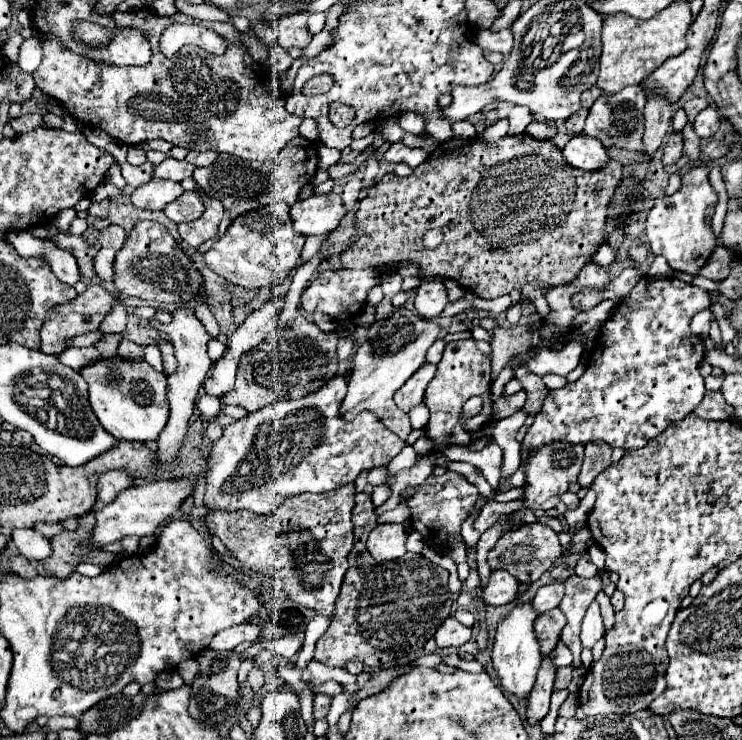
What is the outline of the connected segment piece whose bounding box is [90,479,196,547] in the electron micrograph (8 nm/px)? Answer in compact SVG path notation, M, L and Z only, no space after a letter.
M164 479L164 481L152 481L140 487L130 487L122 491L114 503L96 511L96 527L92 531L90 545L104 547L126 535L136 535L136 537L154 535L158 525L170 519L184 503L184 499L188 499L194 493L194 489L196 489L196 483L192 483L190 479Z

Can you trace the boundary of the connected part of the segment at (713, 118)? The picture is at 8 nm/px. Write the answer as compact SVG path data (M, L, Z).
M706 107L694 121L694 131L698 137L712 137L720 127L720 115L714 107Z

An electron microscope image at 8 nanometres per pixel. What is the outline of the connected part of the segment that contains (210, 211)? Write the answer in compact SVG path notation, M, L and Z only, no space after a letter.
M202 195L202 199L204 199L204 207L206 207L204 215L190 223L178 225L180 237L194 249L198 249L204 241L218 235L218 225L220 225L222 213L224 213L222 203L218 203L218 199L206 199L206 195Z

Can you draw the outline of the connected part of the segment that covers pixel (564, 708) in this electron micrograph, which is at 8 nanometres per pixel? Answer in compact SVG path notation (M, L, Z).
M570 693L565 702L560 707L558 716L566 718L574 717L576 709L579 705L577 699L578 699L577 693Z

